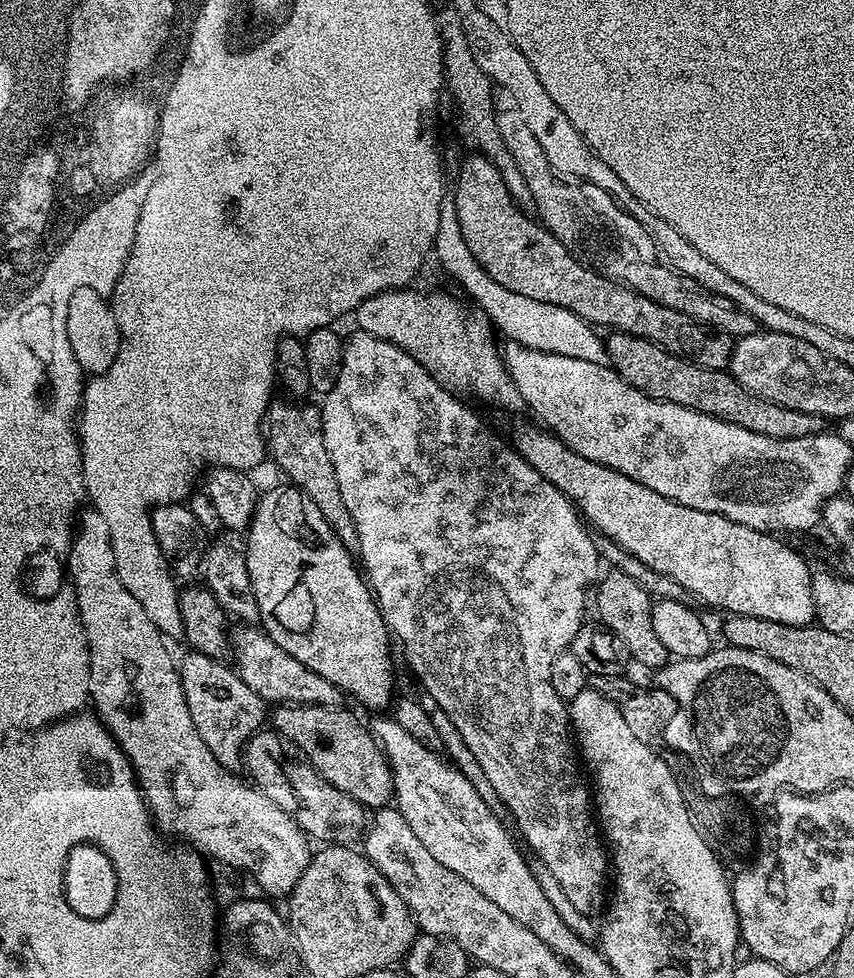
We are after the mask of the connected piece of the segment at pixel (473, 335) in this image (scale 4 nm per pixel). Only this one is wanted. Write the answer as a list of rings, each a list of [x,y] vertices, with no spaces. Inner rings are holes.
[[[412,286],[391,288],[389,292],[366,298],[354,313],[355,327],[410,353],[453,394],[474,396],[502,408],[521,407],[523,398],[519,388],[511,383],[501,345],[496,344],[497,333],[492,321],[475,307],[467,308],[456,296],[447,296],[444,292],[415,292],[414,289]]]

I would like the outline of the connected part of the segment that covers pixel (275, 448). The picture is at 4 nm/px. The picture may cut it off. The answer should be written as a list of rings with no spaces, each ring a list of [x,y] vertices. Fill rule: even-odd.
[[[292,398],[273,399],[268,406],[268,413],[264,416],[264,431],[266,433],[266,448],[276,459],[276,464],[289,476],[291,483],[300,491],[305,492],[310,499],[322,510],[328,525],[336,531],[336,537],[343,542],[350,550],[359,549],[358,530],[354,526],[354,518],[342,502],[342,490],[338,490],[338,474],[334,474],[334,462],[330,462],[330,454],[326,452],[326,442],[324,441],[324,431],[322,430],[322,418],[320,408],[317,405],[304,404],[308,402],[297,402]]]

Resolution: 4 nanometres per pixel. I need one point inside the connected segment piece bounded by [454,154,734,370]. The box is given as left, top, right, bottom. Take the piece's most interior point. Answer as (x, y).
(521, 253)

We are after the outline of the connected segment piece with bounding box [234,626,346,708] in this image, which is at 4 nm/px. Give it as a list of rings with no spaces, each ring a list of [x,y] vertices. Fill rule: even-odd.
[[[240,626],[234,632],[234,667],[240,673],[240,677],[266,702],[273,700],[273,705],[286,704],[317,704],[323,708],[338,708],[345,703],[345,693],[339,686],[328,679],[322,678],[322,674],[314,674],[298,658],[286,654],[282,646],[278,646],[276,640],[268,637],[267,632],[260,626]]]

